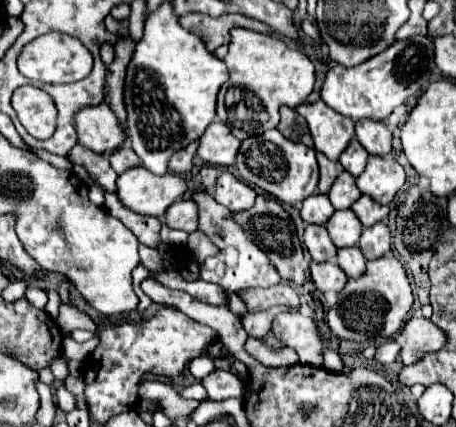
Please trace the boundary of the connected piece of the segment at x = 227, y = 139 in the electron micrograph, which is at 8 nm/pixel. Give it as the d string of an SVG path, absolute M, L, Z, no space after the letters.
M213 122L209 124L207 132L199 138L199 158L215 164L215 166L233 166L235 164L235 156L239 152L241 142L231 134L231 130L221 124L221 122Z

